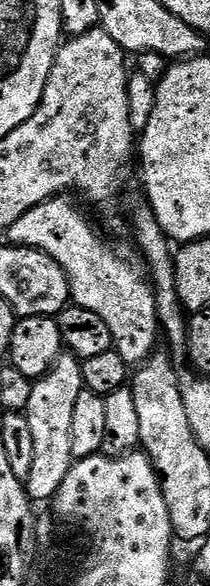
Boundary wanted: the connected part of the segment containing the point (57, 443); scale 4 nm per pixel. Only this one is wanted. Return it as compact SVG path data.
M70 354L60 356L58 362L31 385L29 406L25 410L25 415L29 422L29 430L33 430L33 470L29 470L25 487L32 501L39 502L42 496L53 498L57 494L61 482L65 482L65 474L69 474L73 463L71 419L73 419L73 409L77 402L77 394L81 394L84 391L82 363L78 356Z

